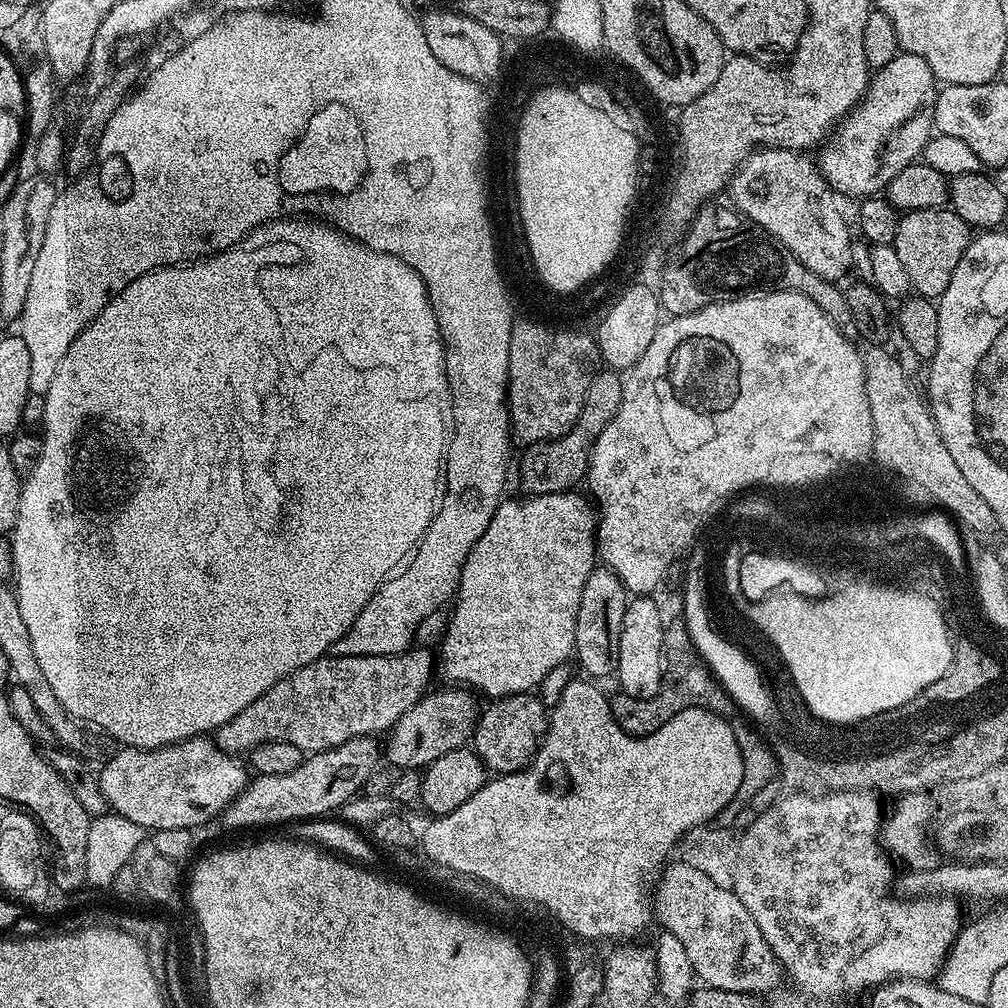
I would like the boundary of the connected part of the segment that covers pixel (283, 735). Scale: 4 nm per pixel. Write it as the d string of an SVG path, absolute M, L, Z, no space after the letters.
M427 647L399 652L396 656L319 656L314 662L274 682L274 686L270 686L266 694L254 698L242 714L234 714L230 722L217 728L214 739L223 752L233 754L248 754L259 744L270 742L290 742L290 746L298 746L298 750L305 754L325 752L334 746L342 746L342 742L350 742L350 738L355 736L375 737L376 732L387 733L398 718L402 718L402 714L425 695L432 676L434 680L434 656Z

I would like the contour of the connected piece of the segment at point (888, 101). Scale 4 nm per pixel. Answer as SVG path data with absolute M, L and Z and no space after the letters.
M901 51L886 66L875 69L863 100L836 125L819 149L818 167L832 191L841 197L875 196L887 189L890 178L917 163L934 132L932 111L937 91L936 76L918 54Z

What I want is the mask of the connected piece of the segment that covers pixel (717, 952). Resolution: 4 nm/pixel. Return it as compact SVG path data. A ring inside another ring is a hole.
M687 862L669 863L660 873L654 885L654 916L682 942L690 966L707 987L761 994L774 991L782 981L776 955L766 946L750 910L731 888L723 889Z

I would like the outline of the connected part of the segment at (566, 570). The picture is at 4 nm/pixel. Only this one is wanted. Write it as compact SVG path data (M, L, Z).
M569 490L567 492L555 492L554 494L542 494L541 496L528 496L524 500L508 500L508 498L501 499L498 507L494 510L494 518L490 518L490 526L486 526L486 534L482 534L482 538L478 538L478 542L474 542L474 546L470 550L470 554L466 558L466 562L462 566L462 574L460 575L460 584L456 587L456 595L454 597L454 605L456 609L451 609L450 623L445 630L444 638L438 645L438 676L441 681L447 682L452 686L463 686L473 693L479 694L481 697L488 696L487 698L499 698L501 696L513 696L519 692L531 693L533 690L539 689L540 683L546 678L546 674L553 670L559 664L565 663L573 655L573 648L575 646L575 618L578 614L579 599L582 597L583 584L590 576L592 569L597 567L598 553L596 550L596 521L598 519L597 513L594 511L593 505L590 503L587 495L581 494L579 491Z

